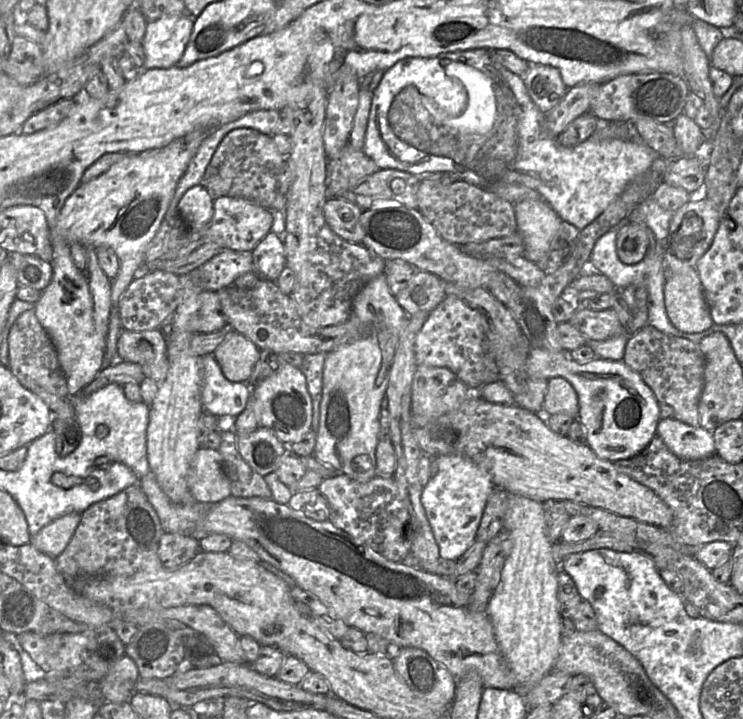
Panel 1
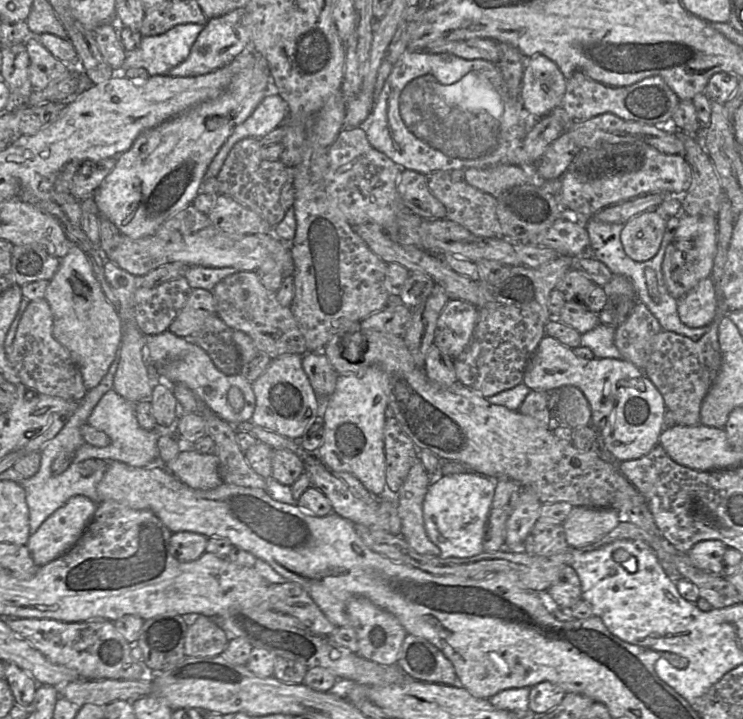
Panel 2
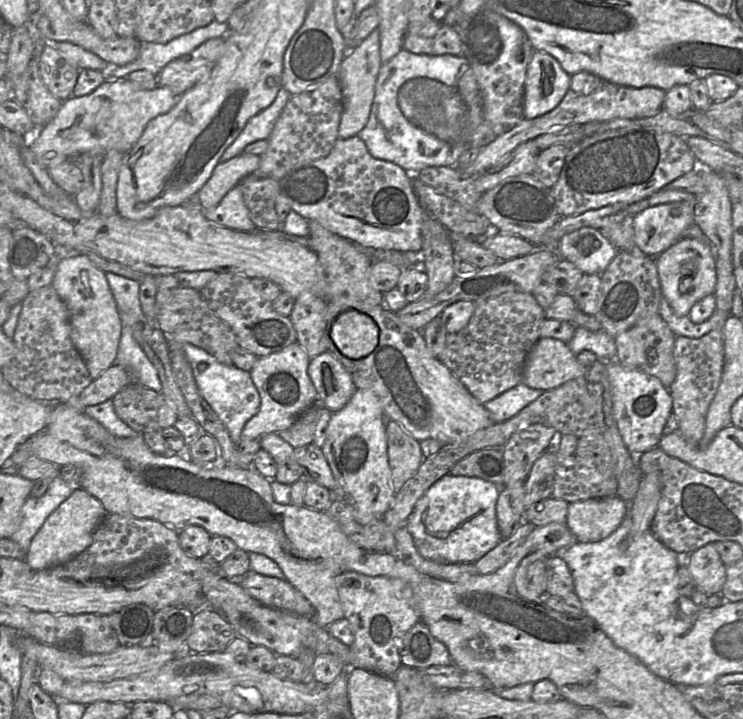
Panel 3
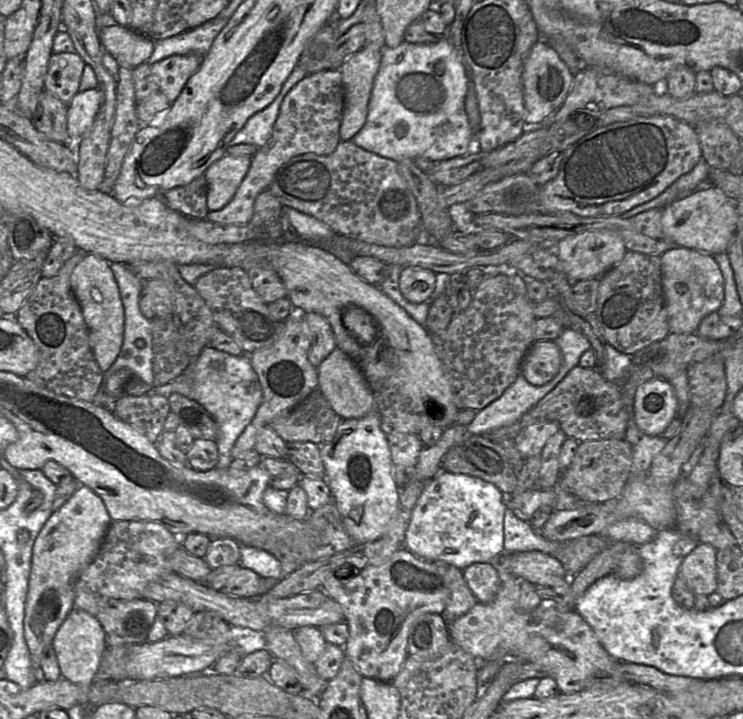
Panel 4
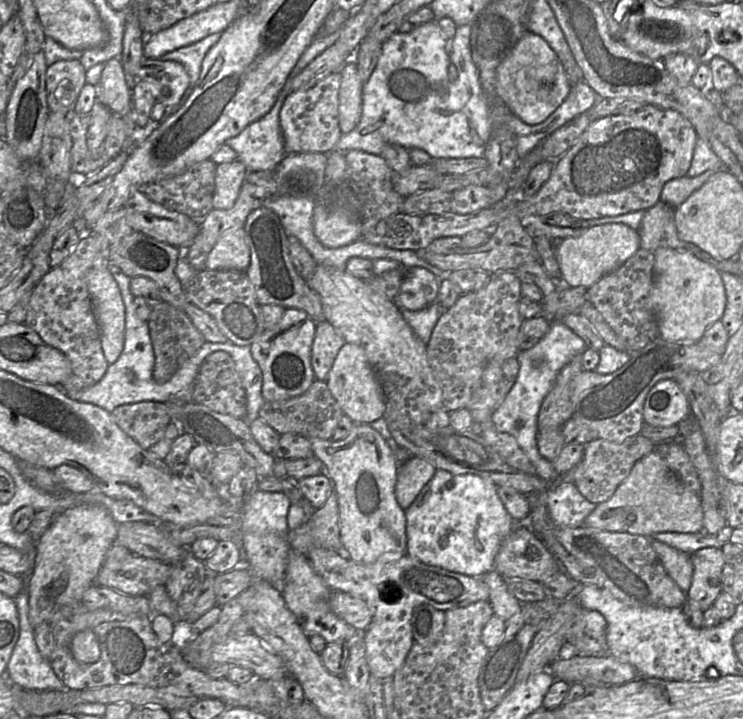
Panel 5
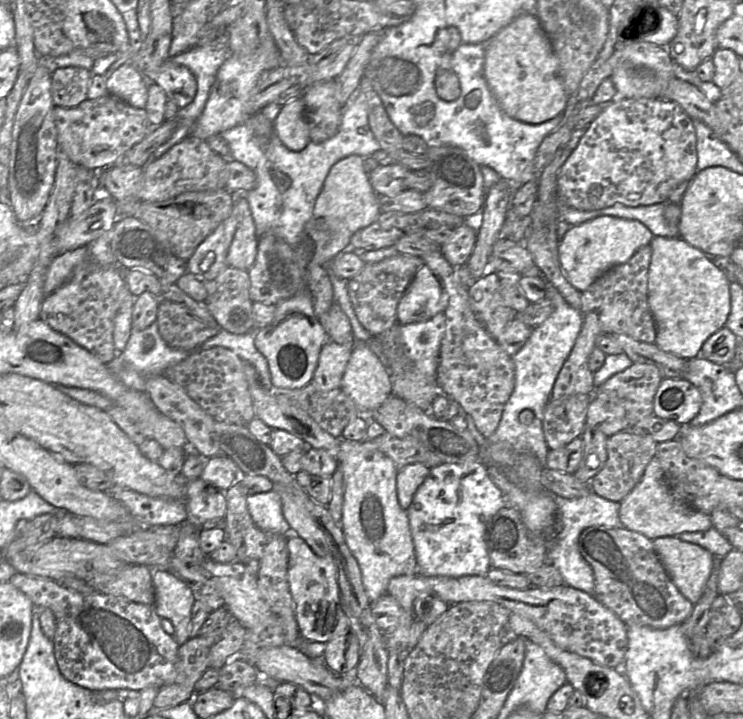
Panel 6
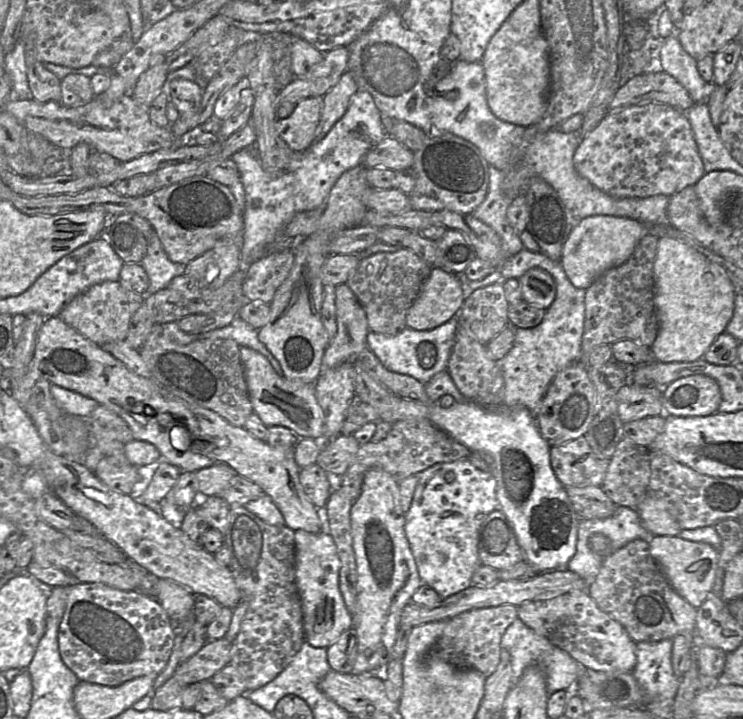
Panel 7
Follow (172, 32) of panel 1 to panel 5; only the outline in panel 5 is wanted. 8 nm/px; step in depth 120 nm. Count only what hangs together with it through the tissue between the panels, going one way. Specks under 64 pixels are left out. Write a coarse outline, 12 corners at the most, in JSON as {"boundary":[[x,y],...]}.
{"boundary":[[221,33],[158,58],[182,64],[190,78],[183,100],[199,79],[202,61]]}

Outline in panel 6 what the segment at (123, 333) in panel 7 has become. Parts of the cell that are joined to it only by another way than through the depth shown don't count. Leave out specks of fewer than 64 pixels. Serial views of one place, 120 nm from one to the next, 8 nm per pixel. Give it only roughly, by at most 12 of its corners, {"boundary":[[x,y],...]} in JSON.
{"boundary":[[111,230],[91,262],[44,297],[39,320],[104,364],[121,352],[114,320],[132,295]]}

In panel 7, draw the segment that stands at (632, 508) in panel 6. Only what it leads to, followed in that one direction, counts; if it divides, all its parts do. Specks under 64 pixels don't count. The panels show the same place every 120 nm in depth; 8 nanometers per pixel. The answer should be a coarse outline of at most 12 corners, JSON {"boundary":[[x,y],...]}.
{"boundary":[[649,493],[636,511],[655,536],[682,531],[665,505]]}

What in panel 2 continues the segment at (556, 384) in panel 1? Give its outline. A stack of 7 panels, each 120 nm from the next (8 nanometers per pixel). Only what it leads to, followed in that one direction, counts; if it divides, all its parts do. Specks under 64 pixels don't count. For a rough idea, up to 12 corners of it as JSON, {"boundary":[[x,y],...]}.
{"boundary":[[564,386],[548,393],[551,430],[590,426],[582,391]]}

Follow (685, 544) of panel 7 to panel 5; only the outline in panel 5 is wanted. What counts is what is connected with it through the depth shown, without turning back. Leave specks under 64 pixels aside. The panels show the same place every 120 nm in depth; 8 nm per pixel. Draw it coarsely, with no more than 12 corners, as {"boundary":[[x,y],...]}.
{"boundary":[[653,538],[651,546],[669,577],[687,594],[690,555]]}

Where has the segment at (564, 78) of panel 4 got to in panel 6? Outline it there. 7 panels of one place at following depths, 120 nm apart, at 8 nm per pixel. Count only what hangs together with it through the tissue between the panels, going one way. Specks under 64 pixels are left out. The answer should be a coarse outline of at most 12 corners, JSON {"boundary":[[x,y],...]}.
{"boundary":[[536,14],[485,44],[499,107],[541,124],[565,109],[559,61]]}

